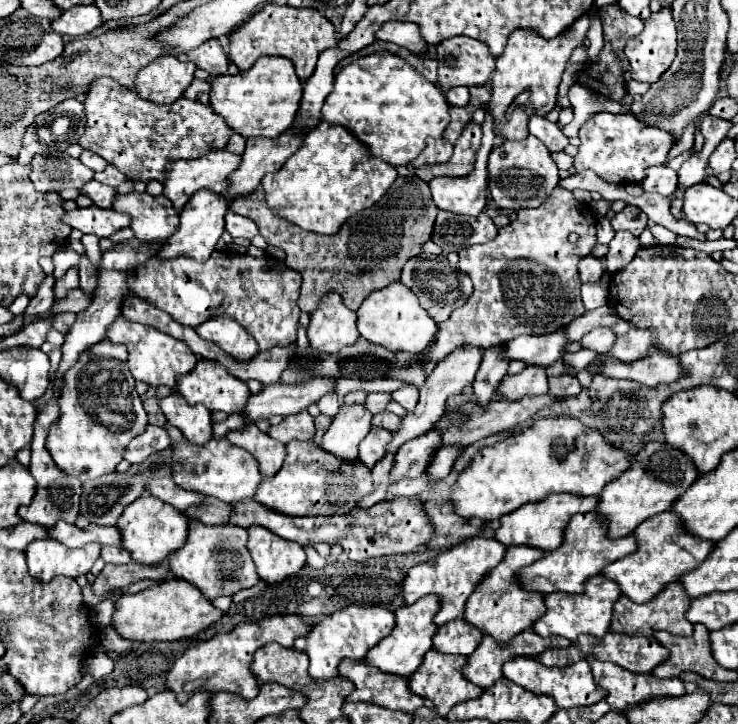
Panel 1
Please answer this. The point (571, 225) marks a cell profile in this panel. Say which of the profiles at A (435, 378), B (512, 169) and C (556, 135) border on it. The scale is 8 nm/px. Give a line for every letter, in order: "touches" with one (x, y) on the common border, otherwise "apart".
A: touches (452, 351)
B: touches (540, 204)
C: apart

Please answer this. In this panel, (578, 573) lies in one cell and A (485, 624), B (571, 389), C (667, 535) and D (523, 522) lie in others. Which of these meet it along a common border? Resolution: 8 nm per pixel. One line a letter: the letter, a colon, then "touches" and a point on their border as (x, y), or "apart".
A: touches (528, 564)
B: apart
C: touches (623, 555)
D: touches (566, 525)

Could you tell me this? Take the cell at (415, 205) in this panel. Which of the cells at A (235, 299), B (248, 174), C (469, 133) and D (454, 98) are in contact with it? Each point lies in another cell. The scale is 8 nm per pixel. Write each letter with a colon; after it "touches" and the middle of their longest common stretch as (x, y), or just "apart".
A: touches (301, 283)
B: touches (245, 194)
C: touches (420, 177)
D: apart

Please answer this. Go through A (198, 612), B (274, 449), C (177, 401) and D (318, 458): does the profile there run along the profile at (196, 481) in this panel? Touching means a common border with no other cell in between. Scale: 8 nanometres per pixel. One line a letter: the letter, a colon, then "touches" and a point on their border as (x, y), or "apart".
A: apart
B: touches (247, 451)
C: touches (196, 443)
D: touches (257, 487)

